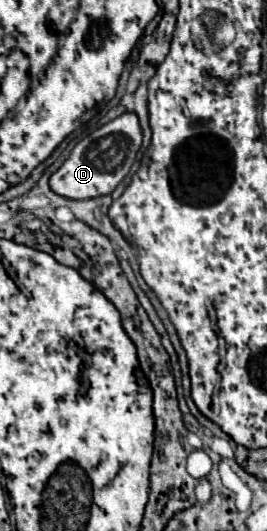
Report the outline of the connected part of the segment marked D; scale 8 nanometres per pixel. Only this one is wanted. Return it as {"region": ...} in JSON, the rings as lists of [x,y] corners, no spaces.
{"region":[[[124,112],[122,116],[104,124],[102,128],[98,128],[96,132],[92,132],[90,136],[86,136],[74,146],[70,158],[62,164],[62,168],[56,174],[52,174],[50,188],[56,194],[72,198],[72,200],[84,200],[84,198],[110,194],[122,182],[122,178],[130,172],[140,146],[142,146],[140,120],[134,112]]]}

